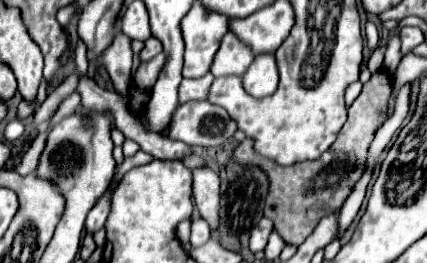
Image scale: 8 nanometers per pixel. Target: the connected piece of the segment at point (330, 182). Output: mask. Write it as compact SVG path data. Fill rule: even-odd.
M380 70L374 74L362 88L360 96L352 102L348 108L348 120L344 128L340 130L336 142L324 152L318 160L312 162L302 162L294 166L280 166L268 158L262 158L254 152L252 142L246 138L234 152L238 162L244 164L256 164L266 170L270 178L270 194L266 198L266 208L264 214L274 222L276 232L282 236L286 244L300 246L308 234L312 234L314 226L332 210L340 208L348 194L352 192L354 184L360 180L362 170L364 170L364 160L368 154L368 146L372 142L372 132L384 122L384 110L388 102L388 94L392 90L390 86L390 76Z

